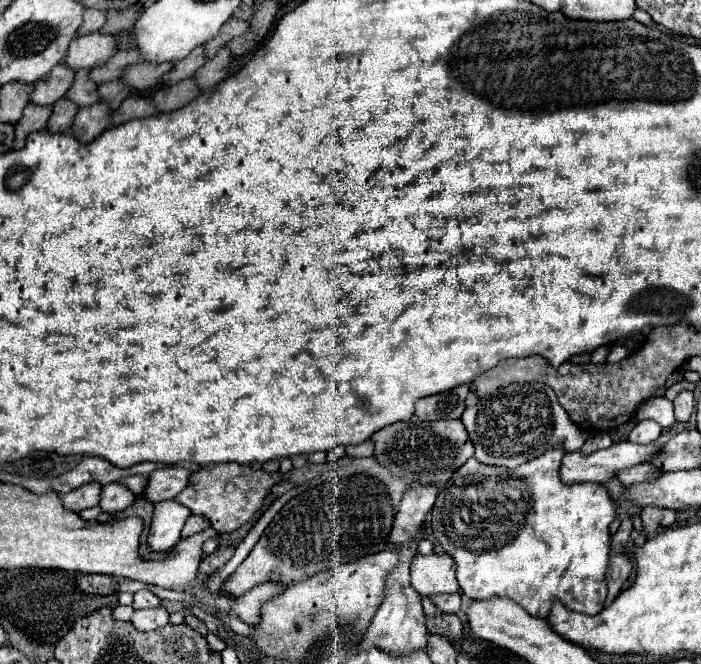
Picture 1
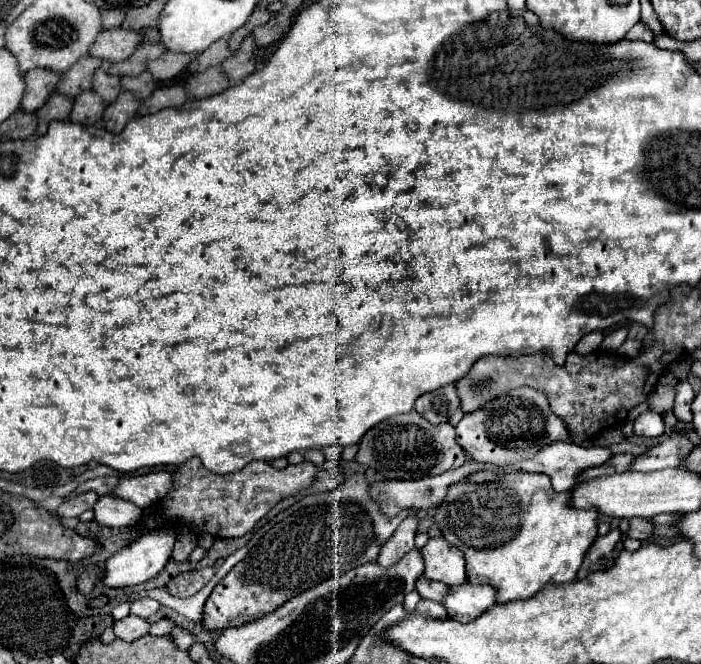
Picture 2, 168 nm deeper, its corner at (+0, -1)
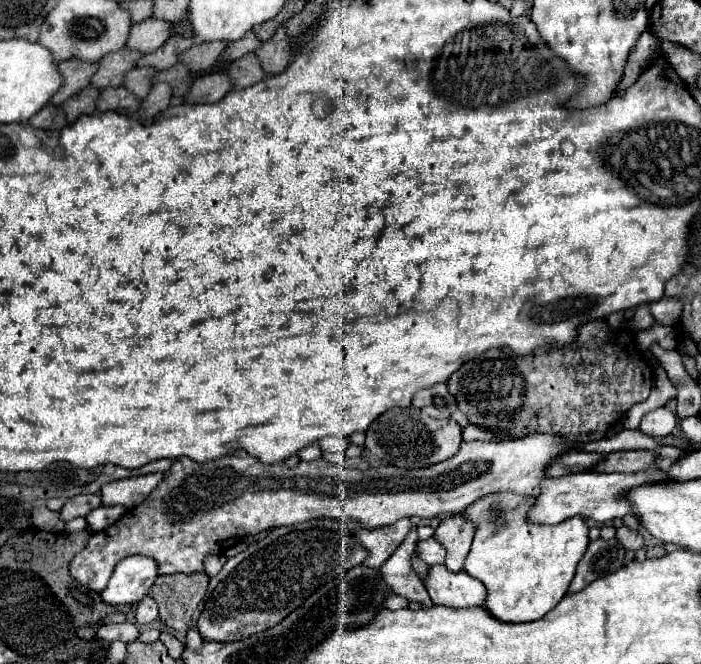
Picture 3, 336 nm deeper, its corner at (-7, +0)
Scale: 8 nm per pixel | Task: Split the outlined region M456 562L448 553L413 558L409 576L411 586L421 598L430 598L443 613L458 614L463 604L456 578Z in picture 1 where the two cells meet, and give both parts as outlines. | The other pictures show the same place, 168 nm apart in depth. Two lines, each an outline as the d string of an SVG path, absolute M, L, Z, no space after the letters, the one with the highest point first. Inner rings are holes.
M448 553L413 558L409 576L411 586L421 598L433 598L460 591L456 578L456 562Z
M461 591L446 595L438 595L431 598L431 601L443 613L458 614L463 604L463 595Z

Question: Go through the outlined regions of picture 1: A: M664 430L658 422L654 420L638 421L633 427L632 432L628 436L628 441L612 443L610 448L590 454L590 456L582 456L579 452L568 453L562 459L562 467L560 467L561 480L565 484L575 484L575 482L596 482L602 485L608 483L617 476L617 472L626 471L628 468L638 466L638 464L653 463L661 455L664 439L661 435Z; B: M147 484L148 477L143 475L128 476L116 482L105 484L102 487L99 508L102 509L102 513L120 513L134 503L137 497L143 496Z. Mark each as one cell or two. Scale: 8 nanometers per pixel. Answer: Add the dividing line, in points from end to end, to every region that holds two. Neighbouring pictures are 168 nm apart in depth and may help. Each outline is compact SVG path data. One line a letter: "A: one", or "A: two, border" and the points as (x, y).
A: two, border (661, 438), (648, 444), (628, 441)
B: two, border (117, 482), (123, 483), (136, 497)

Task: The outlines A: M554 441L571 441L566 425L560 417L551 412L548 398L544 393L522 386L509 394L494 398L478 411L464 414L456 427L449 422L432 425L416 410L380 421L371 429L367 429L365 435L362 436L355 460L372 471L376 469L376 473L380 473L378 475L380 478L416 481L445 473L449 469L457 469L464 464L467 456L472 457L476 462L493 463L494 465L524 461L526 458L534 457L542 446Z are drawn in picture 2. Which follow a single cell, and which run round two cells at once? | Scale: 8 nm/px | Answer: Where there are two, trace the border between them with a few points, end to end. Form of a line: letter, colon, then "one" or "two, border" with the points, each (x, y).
A: two, border (455, 427), (455, 440), (467, 455)

